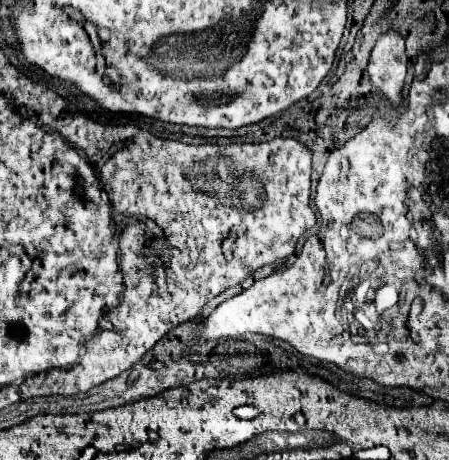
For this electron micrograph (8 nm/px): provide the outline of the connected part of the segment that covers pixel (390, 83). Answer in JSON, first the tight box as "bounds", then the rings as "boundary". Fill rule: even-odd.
{"bounds":[368,30,408,102],"boundary":[[[396,30],[384,32],[370,56],[368,74],[376,88],[380,88],[390,102],[400,102],[400,90],[408,72],[408,56],[404,38]]]}

